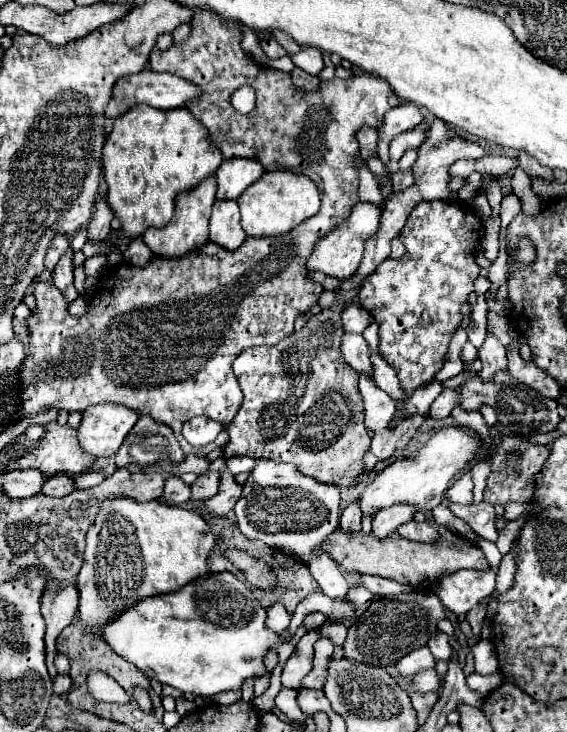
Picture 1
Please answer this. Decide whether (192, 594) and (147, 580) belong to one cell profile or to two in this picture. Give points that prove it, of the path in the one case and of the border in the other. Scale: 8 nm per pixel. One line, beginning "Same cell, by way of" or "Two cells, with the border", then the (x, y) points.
Two cells, with the border (111, 621), (121, 616), (121, 613), (135, 606), (144, 598), (177, 592), (190, 584), (190, 582), (196, 580), (196, 578), (208, 577), (211, 573)

